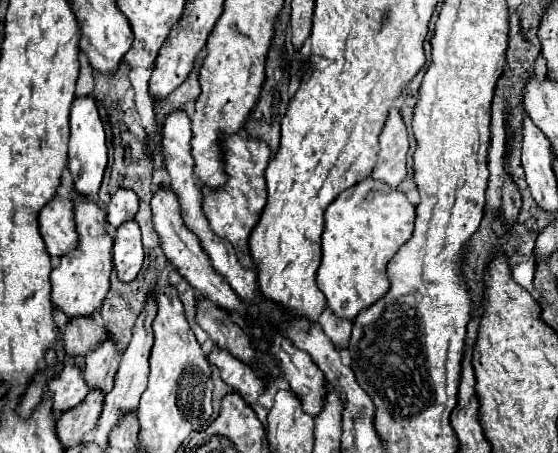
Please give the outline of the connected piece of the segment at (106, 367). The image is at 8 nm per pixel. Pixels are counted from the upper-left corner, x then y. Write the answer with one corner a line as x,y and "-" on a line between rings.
106,339
106,345
102,349
96,349
90,353
90,357
84,357
84,381
86,385
94,391
102,391
104,395
110,393
114,387
114,375
118,371
118,359
116,359
116,349
110,339

